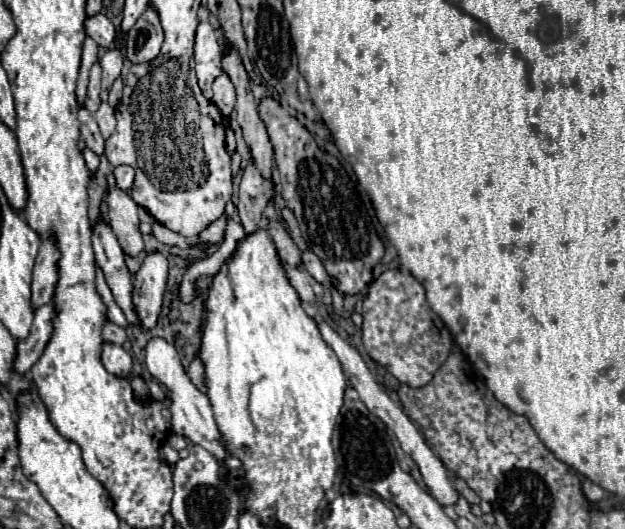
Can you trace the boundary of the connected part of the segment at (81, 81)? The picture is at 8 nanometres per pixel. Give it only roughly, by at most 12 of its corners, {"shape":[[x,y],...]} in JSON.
{"shape":[[84,40],[80,76],[76,86],[78,106],[84,106],[88,72],[98,62],[98,46]]}

